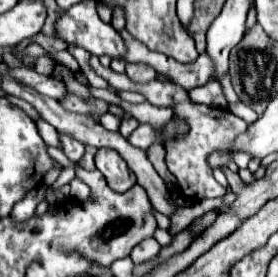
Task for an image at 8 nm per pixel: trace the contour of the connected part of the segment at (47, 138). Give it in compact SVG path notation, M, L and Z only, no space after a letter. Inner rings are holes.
M41 119L41 121L37 121L37 129L39 129L39 135L43 137L43 141L45 141L47 145L61 149L61 147L59 147L59 133L57 133L57 129L55 129L53 125L49 125L47 121Z

